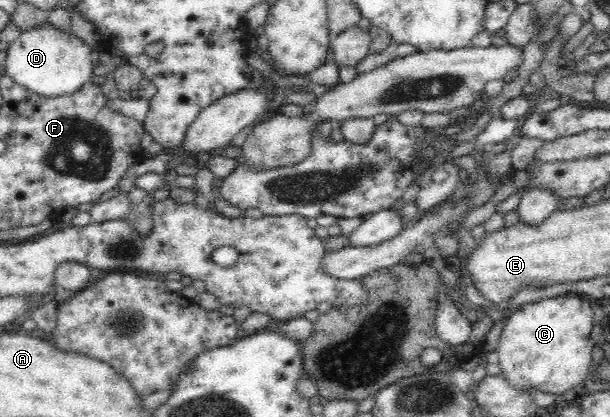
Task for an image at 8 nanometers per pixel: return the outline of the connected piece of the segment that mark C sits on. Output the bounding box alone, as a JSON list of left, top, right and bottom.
[497,294,594,393]

